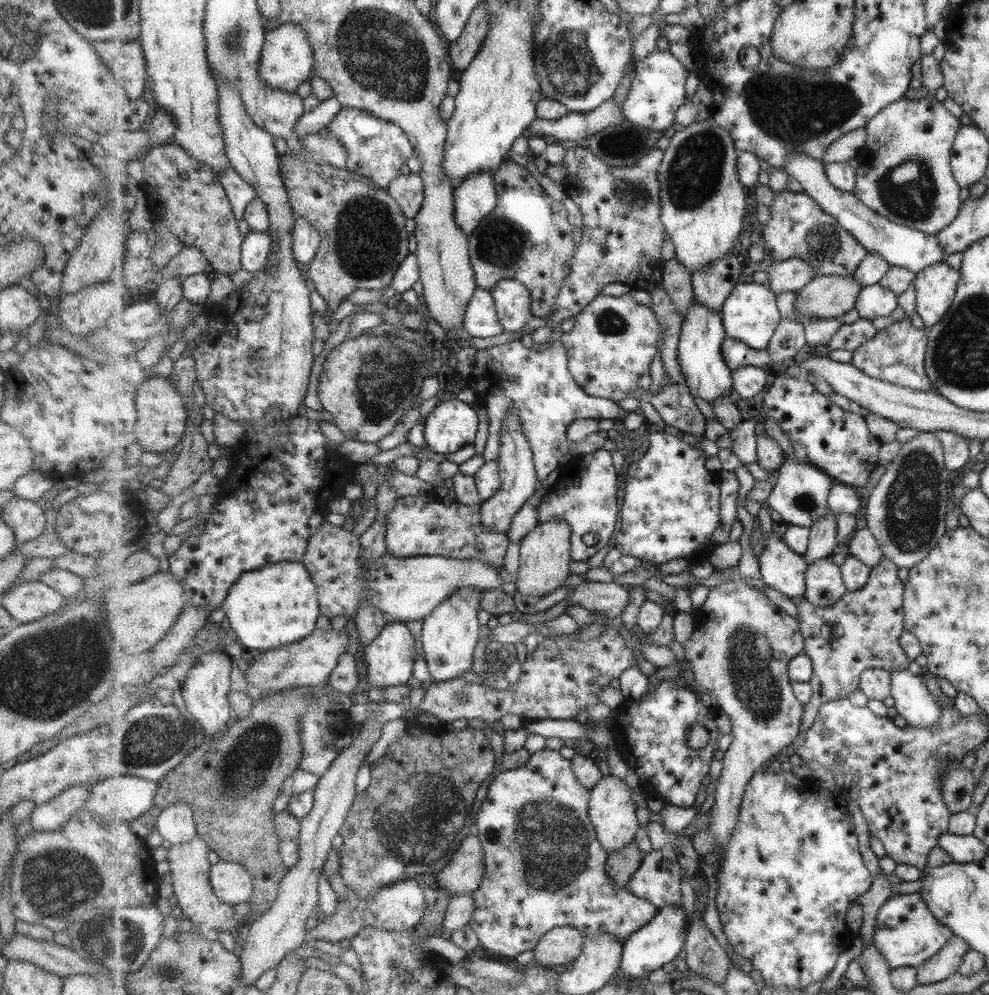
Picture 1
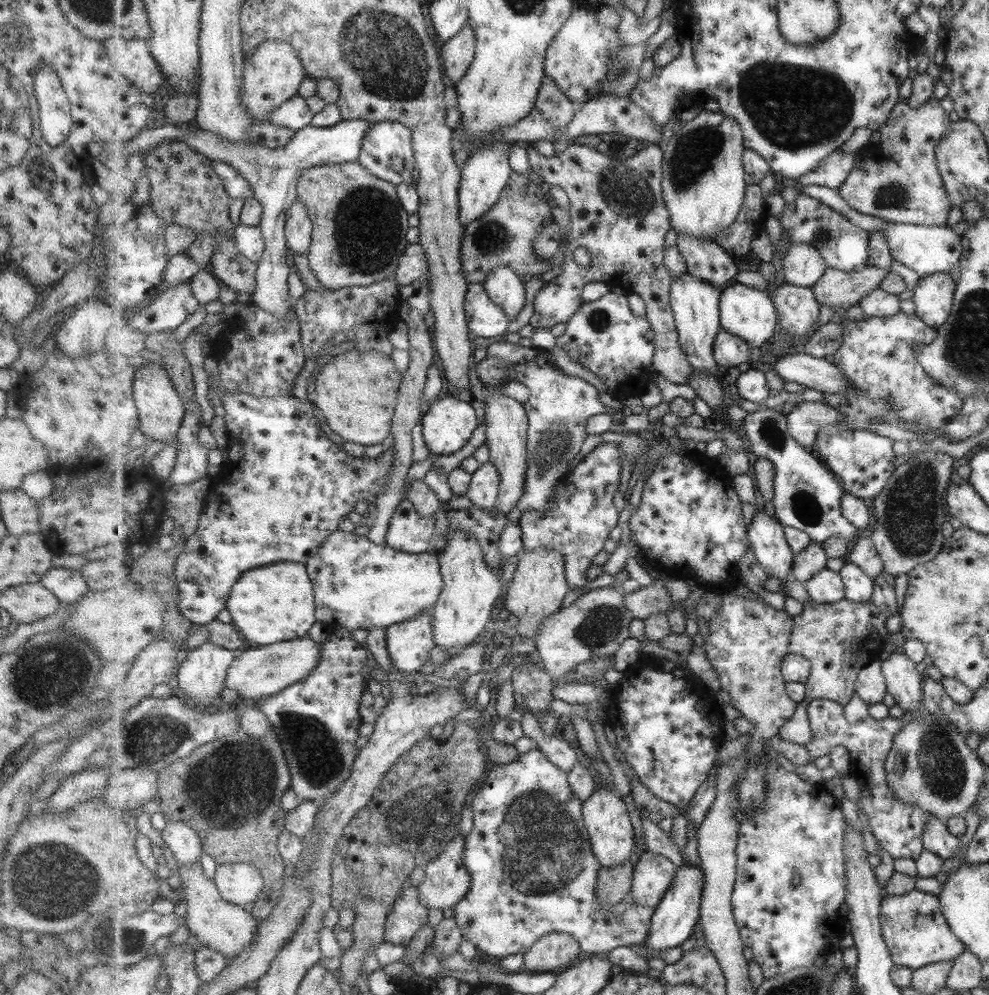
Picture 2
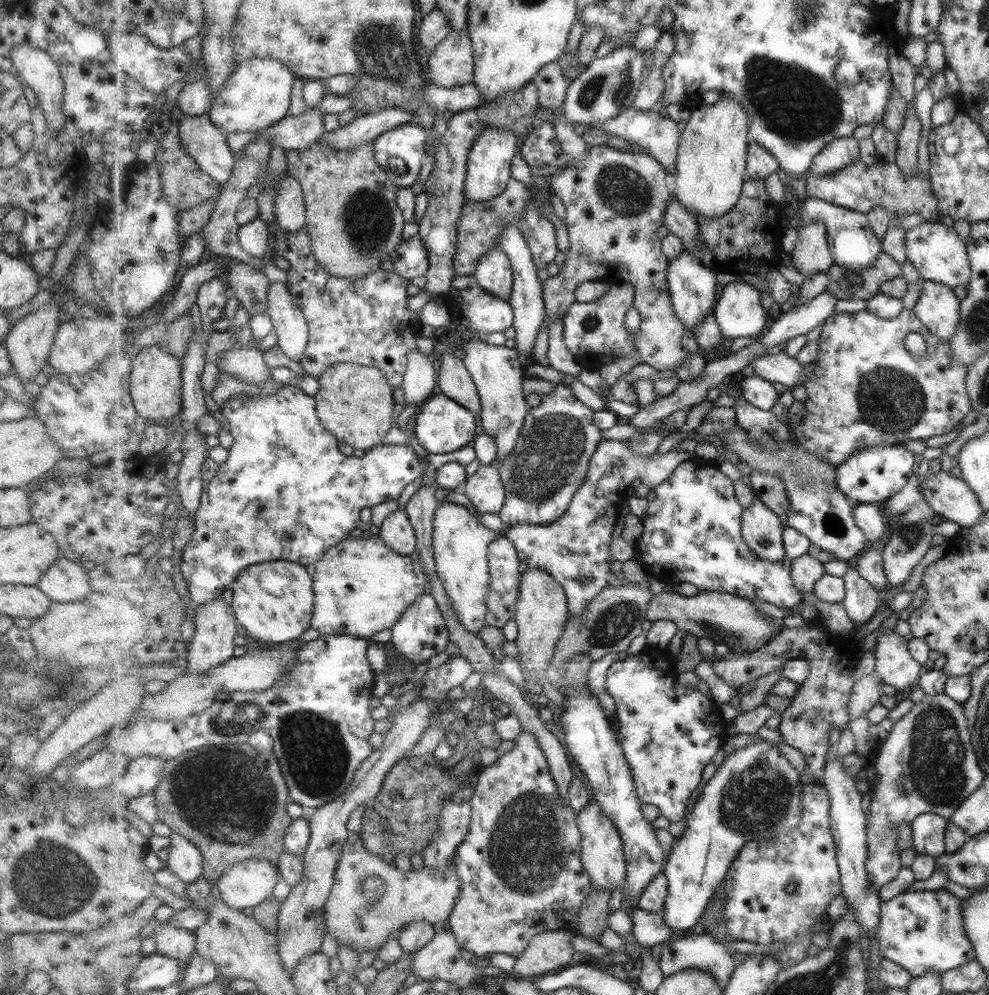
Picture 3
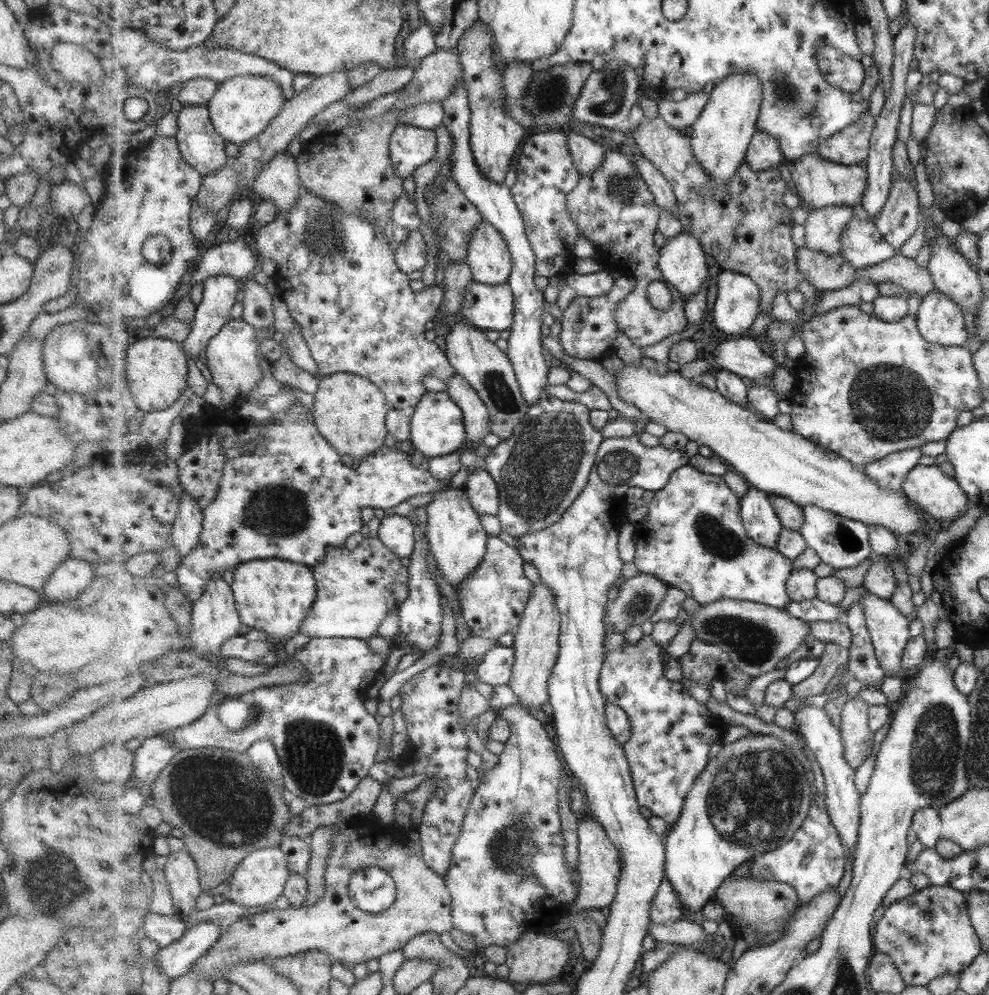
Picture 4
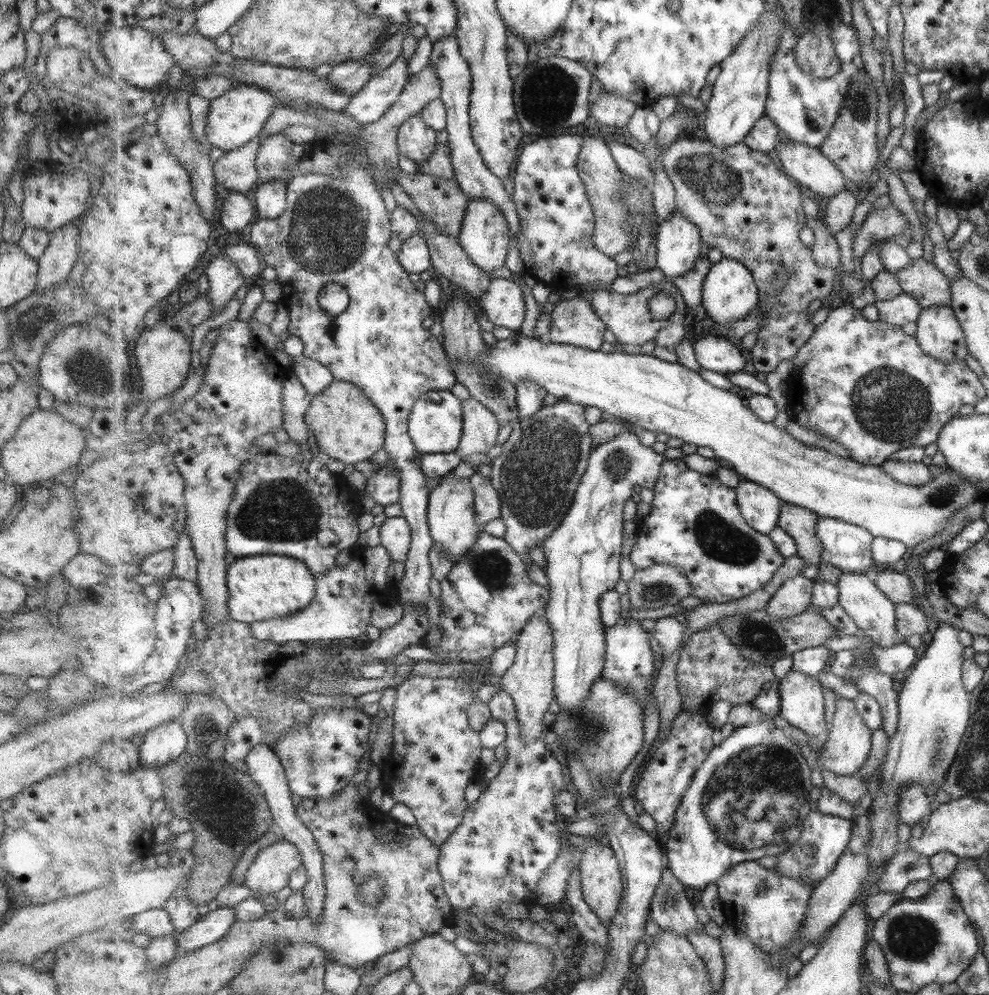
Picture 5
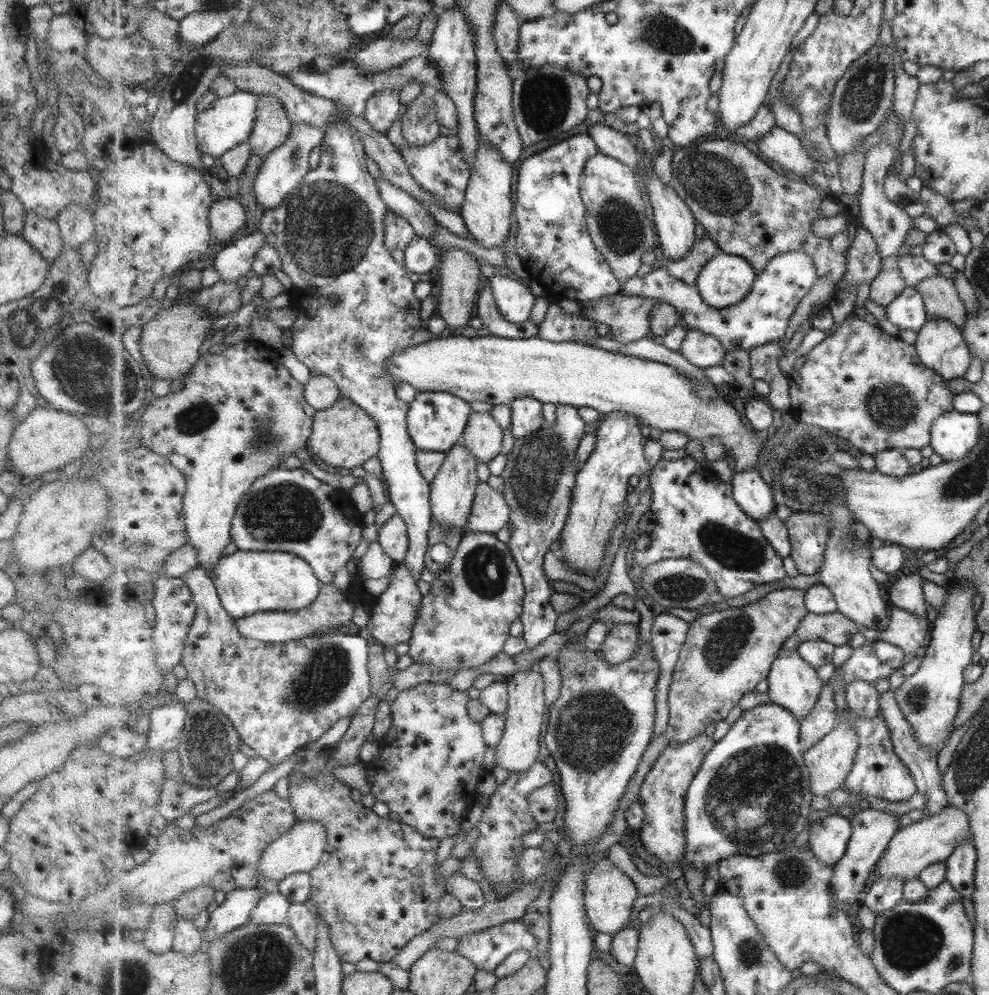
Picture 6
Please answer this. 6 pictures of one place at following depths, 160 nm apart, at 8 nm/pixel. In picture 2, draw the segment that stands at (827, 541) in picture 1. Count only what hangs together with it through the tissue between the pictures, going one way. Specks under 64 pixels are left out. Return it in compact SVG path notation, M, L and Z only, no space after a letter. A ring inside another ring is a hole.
M815 541L804 552L794 554L793 578L805 585L815 575L827 569L829 554L823 549L823 544Z

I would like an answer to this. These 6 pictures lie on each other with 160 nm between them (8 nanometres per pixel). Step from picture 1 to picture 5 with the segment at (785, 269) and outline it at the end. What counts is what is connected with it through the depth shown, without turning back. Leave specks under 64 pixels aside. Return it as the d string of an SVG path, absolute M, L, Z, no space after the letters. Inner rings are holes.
M854 188L841 192L841 194L828 200L826 215L823 220L834 235L853 220L853 214L857 210L859 201L860 197Z

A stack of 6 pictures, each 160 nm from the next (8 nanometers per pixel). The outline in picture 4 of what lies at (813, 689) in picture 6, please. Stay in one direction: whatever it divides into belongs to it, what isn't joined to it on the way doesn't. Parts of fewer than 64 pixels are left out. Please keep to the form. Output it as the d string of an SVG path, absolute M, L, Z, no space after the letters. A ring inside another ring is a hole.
M801 705L793 714L798 730L802 732L808 747L824 770L828 788L825 794L825 805L828 807L831 822L840 830L841 838L844 840L847 850L854 848L852 855L855 858L861 824L860 802L862 794L859 794L857 784L855 784L855 769L845 758L844 738L841 736L840 728L833 724L831 716L823 710L822 706L817 708L811 705Z

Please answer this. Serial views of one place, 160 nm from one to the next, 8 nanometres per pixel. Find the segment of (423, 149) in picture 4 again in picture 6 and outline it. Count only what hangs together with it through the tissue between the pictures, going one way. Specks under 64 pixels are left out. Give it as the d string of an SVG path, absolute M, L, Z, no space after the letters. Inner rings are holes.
M427 87L422 88L421 94L408 104L407 114L402 118L402 134L409 146L423 146L435 142L439 135L439 122L437 122L438 107L435 104L435 96L438 94L436 89Z

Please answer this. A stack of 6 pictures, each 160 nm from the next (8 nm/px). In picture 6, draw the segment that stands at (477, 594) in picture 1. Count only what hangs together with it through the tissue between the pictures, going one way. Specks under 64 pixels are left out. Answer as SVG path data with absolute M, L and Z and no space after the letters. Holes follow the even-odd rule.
M462 439L447 453L444 465L440 473L432 482L432 513L444 527L459 527L468 531L468 518L472 513L472 506L476 500L480 476L478 473L479 459L469 450L466 442Z

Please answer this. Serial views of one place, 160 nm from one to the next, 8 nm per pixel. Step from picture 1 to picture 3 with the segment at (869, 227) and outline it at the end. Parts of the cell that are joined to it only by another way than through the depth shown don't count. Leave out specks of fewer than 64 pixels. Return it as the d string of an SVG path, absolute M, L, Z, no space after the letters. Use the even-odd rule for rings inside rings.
M922 222L908 230L908 260L915 266L918 276L925 281L936 282L949 289L966 286L970 280L971 268L967 246L961 242L952 227L938 222Z

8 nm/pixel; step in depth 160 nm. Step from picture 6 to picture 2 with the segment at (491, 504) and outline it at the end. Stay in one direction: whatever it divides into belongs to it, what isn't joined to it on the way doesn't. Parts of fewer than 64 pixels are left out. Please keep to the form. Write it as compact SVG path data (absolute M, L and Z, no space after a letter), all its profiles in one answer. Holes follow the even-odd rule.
M491 462L480 465L472 474L466 496L471 504L479 508L497 510L500 505L500 470Z

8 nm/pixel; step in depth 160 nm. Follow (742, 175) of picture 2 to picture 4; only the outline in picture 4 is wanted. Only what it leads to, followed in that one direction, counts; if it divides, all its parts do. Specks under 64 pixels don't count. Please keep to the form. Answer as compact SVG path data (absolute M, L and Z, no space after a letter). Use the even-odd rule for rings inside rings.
M737 72L716 84L710 100L691 128L693 152L701 166L712 176L713 188L727 188L733 175L746 160L753 136L758 132L757 123L763 103L763 84L753 72Z

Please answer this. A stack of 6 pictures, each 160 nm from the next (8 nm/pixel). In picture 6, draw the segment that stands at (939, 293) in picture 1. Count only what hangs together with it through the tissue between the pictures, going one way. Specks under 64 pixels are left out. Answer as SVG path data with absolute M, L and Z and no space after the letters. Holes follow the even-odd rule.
M927 320L917 330L920 361L944 380L962 378L969 366L970 350L960 330L946 320Z

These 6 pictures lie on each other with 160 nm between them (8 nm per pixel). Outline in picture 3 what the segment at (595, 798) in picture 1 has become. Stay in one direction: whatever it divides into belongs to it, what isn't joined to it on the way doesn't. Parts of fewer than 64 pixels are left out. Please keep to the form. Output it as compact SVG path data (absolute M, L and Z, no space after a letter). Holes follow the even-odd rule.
M591 802L585 810L577 815L577 828L582 834L581 858L584 870L588 872L594 890L615 890L626 882L628 876L624 842L620 831L613 821L605 815L605 812L595 802Z

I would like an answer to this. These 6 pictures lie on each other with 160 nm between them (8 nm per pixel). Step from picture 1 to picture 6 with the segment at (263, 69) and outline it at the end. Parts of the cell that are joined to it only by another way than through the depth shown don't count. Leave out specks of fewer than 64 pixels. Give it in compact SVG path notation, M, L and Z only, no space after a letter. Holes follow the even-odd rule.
M238 91L229 97L219 97L213 106L197 116L198 149L203 154L220 158L234 146L249 141L257 122L257 104L259 104L259 96L244 91Z

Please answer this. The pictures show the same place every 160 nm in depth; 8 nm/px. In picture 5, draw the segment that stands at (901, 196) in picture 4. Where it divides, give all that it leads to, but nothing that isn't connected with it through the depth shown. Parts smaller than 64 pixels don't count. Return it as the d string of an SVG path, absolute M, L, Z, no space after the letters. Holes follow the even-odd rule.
M892 204L883 210L869 210L853 242L853 253L859 258L861 265L862 259L876 241L894 240L895 236L899 236L905 230L905 226L907 219Z

